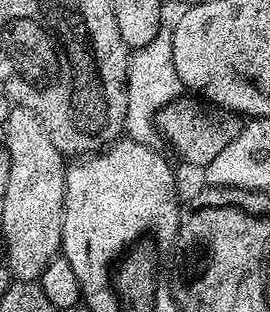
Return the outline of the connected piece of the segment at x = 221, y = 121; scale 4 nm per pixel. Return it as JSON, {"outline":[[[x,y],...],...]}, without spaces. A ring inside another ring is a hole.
{"outline":[[[178,97],[162,107],[159,112],[159,131],[165,134],[167,142],[173,146],[173,151],[185,163],[197,169],[203,169],[220,153],[226,145],[231,145],[235,137],[239,137],[243,126],[242,116],[226,111],[220,105],[214,105],[209,101],[202,101],[197,97],[185,99]],[[161,119],[161,123],[160,123]]]}

